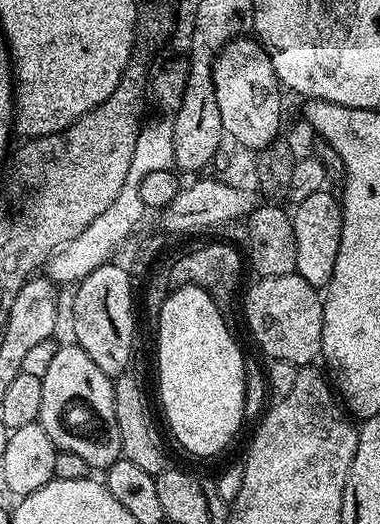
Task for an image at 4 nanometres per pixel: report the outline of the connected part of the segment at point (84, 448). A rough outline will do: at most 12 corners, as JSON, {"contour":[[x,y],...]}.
{"contour":[[77,345],[42,375],[38,422],[91,469],[122,458],[114,379]]}

